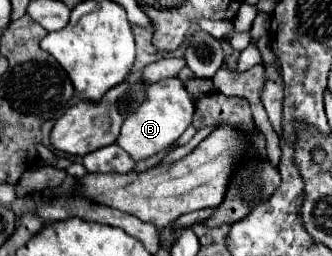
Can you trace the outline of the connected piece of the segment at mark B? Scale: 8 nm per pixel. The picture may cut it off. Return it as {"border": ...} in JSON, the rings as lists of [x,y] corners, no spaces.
{"border":[[[177,77],[159,81],[159,83],[151,85],[149,89],[145,89],[145,101],[137,107],[135,113],[131,113],[123,121],[121,135],[117,137],[117,145],[121,149],[125,149],[135,161],[147,159],[163,149],[169,149],[191,125],[193,109],[195,107],[191,103],[187,91],[183,89],[183,83]]]}

